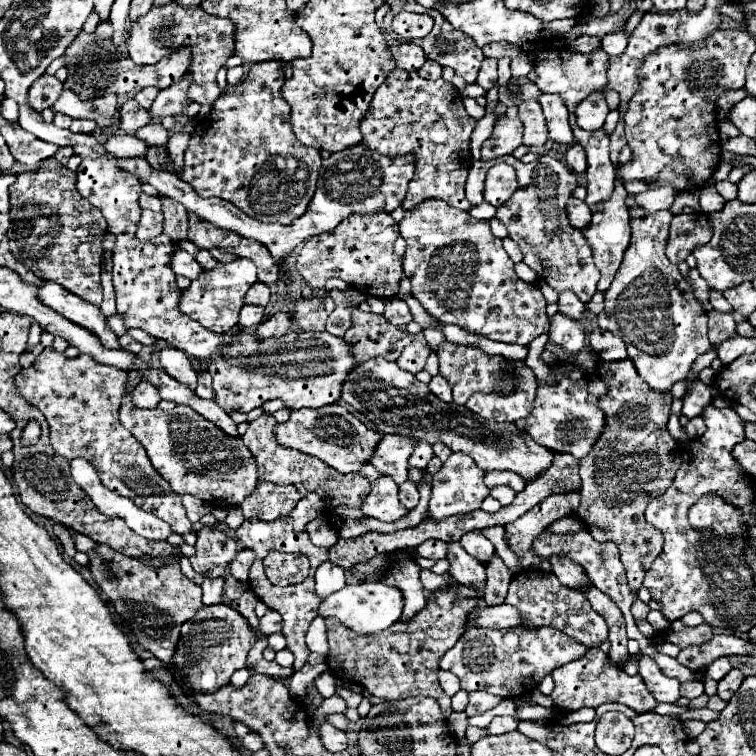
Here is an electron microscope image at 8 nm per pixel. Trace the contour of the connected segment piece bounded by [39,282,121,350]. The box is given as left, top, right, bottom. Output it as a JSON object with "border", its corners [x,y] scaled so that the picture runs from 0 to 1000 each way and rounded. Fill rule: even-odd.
{"border":[[[60,373],[52,381],[52,397],[65,407],[70,407],[73,413],[78,413],[81,418],[86,418],[89,423],[102,426],[102,431],[112,431],[112,437],[120,437],[123,442],[128,442],[136,458],[152,460],[152,463],[160,460],[155,442],[144,437],[142,421],[136,418],[131,405],[110,399],[110,394],[94,389],[91,384],[83,384],[78,376],[70,376],[70,373]]]}

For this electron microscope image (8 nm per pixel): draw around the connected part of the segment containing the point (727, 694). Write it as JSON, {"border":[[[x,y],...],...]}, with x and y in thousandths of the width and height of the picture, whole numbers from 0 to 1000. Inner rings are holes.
{"border":[[[970,884],[970,886],[967,886],[967,889],[964,889],[954,902],[951,902],[948,921],[951,921],[954,926],[959,926],[959,929],[962,929],[962,926],[970,921],[970,915],[980,907],[983,897],[985,897],[985,894],[980,892],[980,886],[972,886],[972,884]]]}

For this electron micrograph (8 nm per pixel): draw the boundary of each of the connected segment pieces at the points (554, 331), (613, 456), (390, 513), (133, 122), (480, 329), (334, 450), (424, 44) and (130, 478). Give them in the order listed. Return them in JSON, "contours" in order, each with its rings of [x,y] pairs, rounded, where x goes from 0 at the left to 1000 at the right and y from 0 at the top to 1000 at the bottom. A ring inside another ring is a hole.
{"contours":[[[[737,413],[729,421],[726,450],[753,466],[766,466],[774,458],[774,434],[769,426]]],[[[835,476],[792,479],[790,492],[792,492],[792,500],[806,511],[803,521],[792,526],[792,540],[803,550],[803,563],[792,585],[784,590],[784,595],[769,608],[766,630],[771,635],[771,643],[769,643],[769,667],[766,667],[763,683],[776,693],[782,709],[790,717],[813,717],[819,722],[819,733],[829,757],[832,775],[837,780],[845,780],[853,765],[853,757],[858,754],[858,749],[874,733],[874,725],[877,725],[874,701],[853,690],[853,672],[861,661],[874,656],[888,643],[893,624],[901,616],[901,590],[893,585],[893,579],[882,569],[890,521],[888,519],[869,521],[866,516],[858,516],[858,511],[848,505],[848,497],[843,495]]],[[[507,630],[491,640],[491,651],[480,664],[480,677],[504,690],[525,690],[541,680],[525,659],[525,640],[515,630]]],[[[173,130],[163,138],[163,143],[160,143],[160,172],[165,177],[179,177],[184,169],[189,169],[197,161],[200,161],[197,146],[184,140],[181,132]]],[[[562,265],[546,278],[538,278],[528,294],[528,307],[538,320],[533,339],[533,357],[544,370],[544,389],[557,405],[583,429],[604,429],[623,442],[642,444],[655,452],[700,455],[710,444],[726,439],[726,418],[721,415],[721,394],[710,376],[689,373],[671,341],[660,315],[649,310],[647,294],[628,291],[618,280],[597,275],[586,265]]],[[[409,540],[388,542],[382,558],[366,561],[364,574],[366,574],[366,587],[419,603],[422,608],[433,611],[438,619],[454,627],[475,624],[478,616],[488,611],[493,595],[499,593],[499,585],[504,582],[501,571],[488,569],[464,545],[459,545],[456,550],[425,550],[422,542],[409,542]]],[[[581,16],[581,34],[554,53],[554,61],[562,66],[565,77],[581,82],[583,87],[594,87],[602,98],[612,101],[618,111],[631,106],[631,95],[639,82],[636,63],[618,45],[602,40]]],[[[60,460],[46,479],[38,487],[30,487],[20,500],[25,521],[60,548],[67,563],[67,590],[75,601],[89,608],[102,603],[118,606],[134,627],[139,643],[173,659],[184,672],[226,693],[229,704],[245,706],[255,693],[247,685],[239,656],[226,648],[224,638],[218,638],[208,622],[202,622],[192,593],[157,558],[157,537],[165,521],[165,508],[165,489],[123,479],[118,468],[89,474],[70,460]]]]}

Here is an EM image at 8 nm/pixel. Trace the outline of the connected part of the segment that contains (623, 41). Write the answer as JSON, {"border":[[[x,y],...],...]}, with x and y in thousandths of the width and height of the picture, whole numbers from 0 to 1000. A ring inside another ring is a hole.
{"border":[[[824,32],[816,42],[811,45],[800,45],[795,50],[795,63],[806,71],[806,74],[819,74],[821,66],[827,66],[829,56],[832,56],[832,45],[829,45],[829,32]]]}

